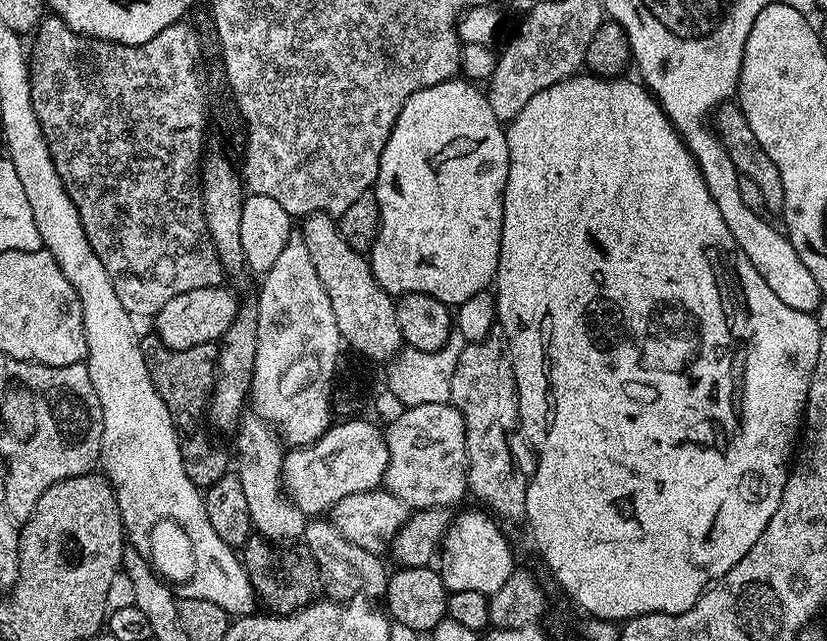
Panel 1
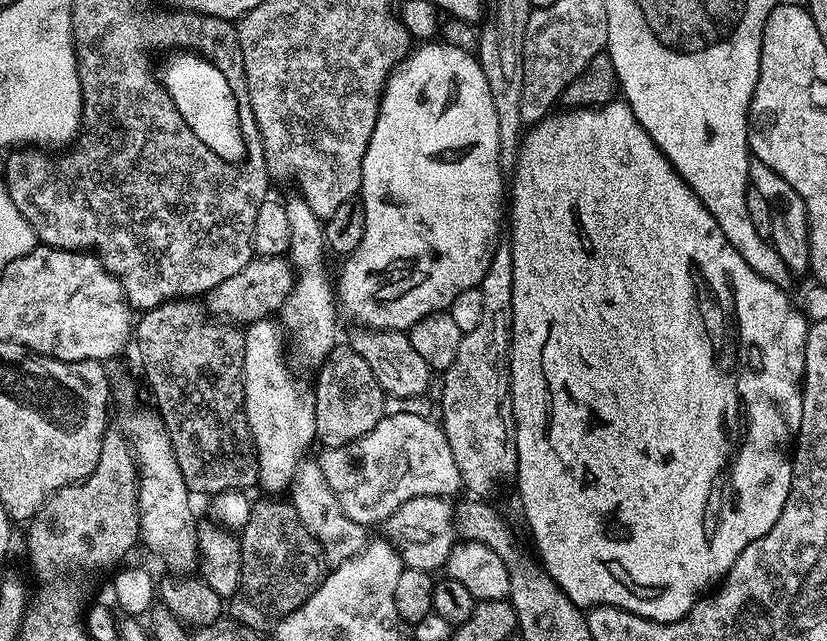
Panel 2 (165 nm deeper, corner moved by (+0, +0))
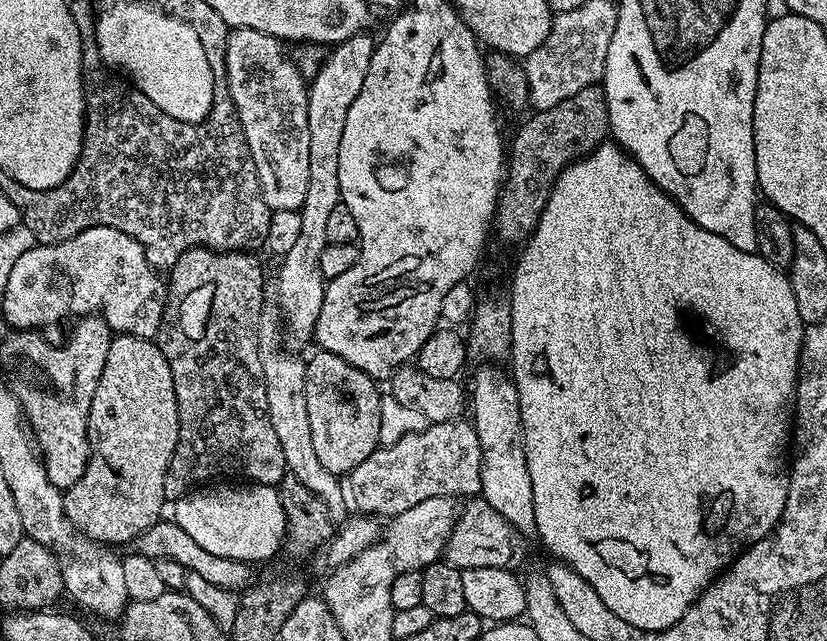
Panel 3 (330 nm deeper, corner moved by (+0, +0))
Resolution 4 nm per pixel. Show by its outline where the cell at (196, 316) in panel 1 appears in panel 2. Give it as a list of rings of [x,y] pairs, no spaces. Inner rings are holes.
[[[283,255],[256,256],[249,264],[242,266],[238,274],[226,278],[226,282],[207,293],[206,304],[217,317],[225,318],[238,326],[247,326],[256,320],[275,317],[295,287],[296,279],[297,273],[293,265]]]

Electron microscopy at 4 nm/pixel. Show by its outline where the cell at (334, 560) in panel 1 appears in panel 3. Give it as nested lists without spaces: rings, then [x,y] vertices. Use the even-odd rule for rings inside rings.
[[[271,318],[261,320],[260,357],[266,378],[266,406],[270,414],[270,422],[274,426],[274,434],[278,434],[282,454],[286,454],[288,472],[294,478],[298,478],[309,490],[314,490],[314,494],[322,498],[330,518],[334,522],[340,522],[350,512],[346,488],[341,477],[326,470],[326,466],[322,466],[322,461],[318,459],[318,453],[314,450],[314,442],[310,435],[310,414],[306,414],[306,364],[303,359],[299,360],[288,352],[276,352],[276,347],[280,344],[280,336],[282,340],[282,332],[277,321],[275,324]]]

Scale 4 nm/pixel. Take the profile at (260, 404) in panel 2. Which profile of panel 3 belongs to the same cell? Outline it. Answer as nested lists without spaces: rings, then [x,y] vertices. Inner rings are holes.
[[[368,34],[351,36],[346,42],[335,45],[332,52],[323,57],[316,75],[308,84],[308,125],[310,126],[310,183],[306,185],[306,202],[299,208],[300,229],[294,246],[290,246],[282,256],[284,265],[280,268],[280,285],[276,292],[280,295],[280,312],[284,315],[282,328],[296,344],[304,344],[313,339],[320,311],[324,301],[326,281],[320,269],[322,250],[326,250],[326,225],[334,206],[342,202],[340,179],[338,178],[338,158],[342,146],[342,130],[346,130],[346,114],[366,82],[366,70],[370,70],[370,58],[374,40]]]

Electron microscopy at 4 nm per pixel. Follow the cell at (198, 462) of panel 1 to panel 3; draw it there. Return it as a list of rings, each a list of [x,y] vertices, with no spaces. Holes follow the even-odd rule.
[[[191,248],[167,273],[164,317],[154,340],[170,365],[180,423],[178,446],[170,458],[164,483],[169,501],[175,502],[197,486],[215,481],[215,476],[241,476],[244,482],[276,486],[288,472],[286,454],[282,454],[266,406],[266,378],[260,357],[260,322],[266,316],[264,268],[258,257],[250,252]]]

